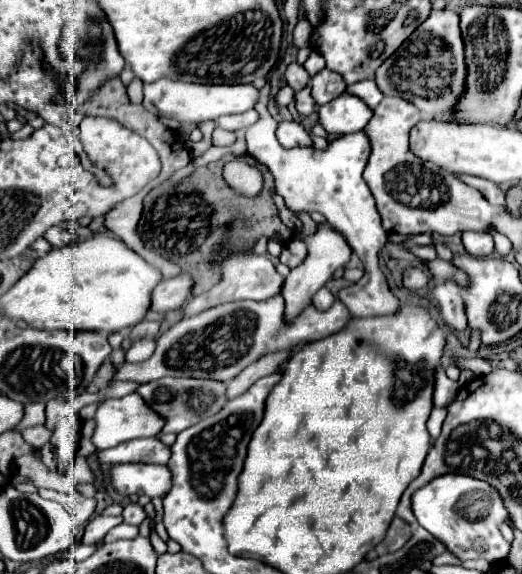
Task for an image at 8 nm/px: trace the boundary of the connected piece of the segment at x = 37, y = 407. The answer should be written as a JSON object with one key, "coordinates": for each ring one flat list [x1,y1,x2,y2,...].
{"coordinates":[[43,403,25,405,25,417,23,417,21,425,17,425,17,431,23,431,25,427,37,425,37,423,45,423,45,405]]}

